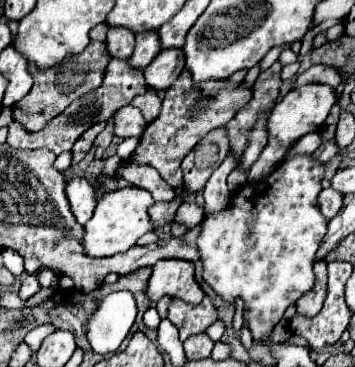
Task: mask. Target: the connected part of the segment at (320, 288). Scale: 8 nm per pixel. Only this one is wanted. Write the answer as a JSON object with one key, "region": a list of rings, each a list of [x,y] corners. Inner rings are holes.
{"region":[[[318,260],[314,264],[314,272],[316,272],[316,284],[314,288],[304,294],[298,304],[296,304],[296,312],[304,314],[304,316],[316,316],[322,310],[324,298],[326,298],[326,260]]]}

